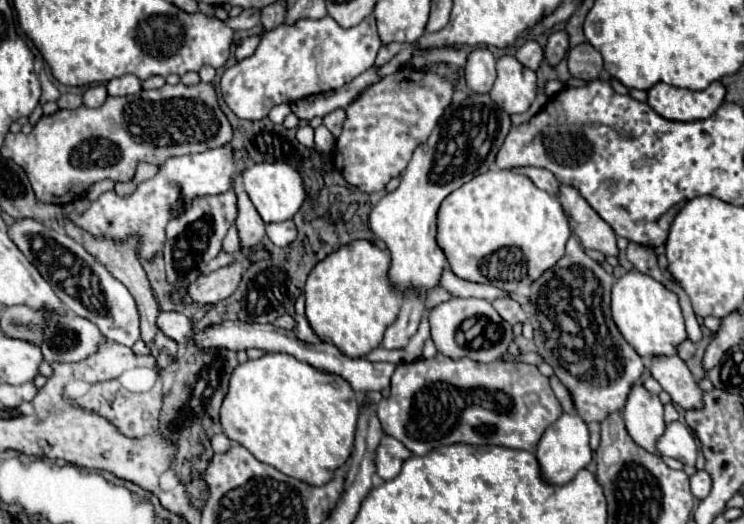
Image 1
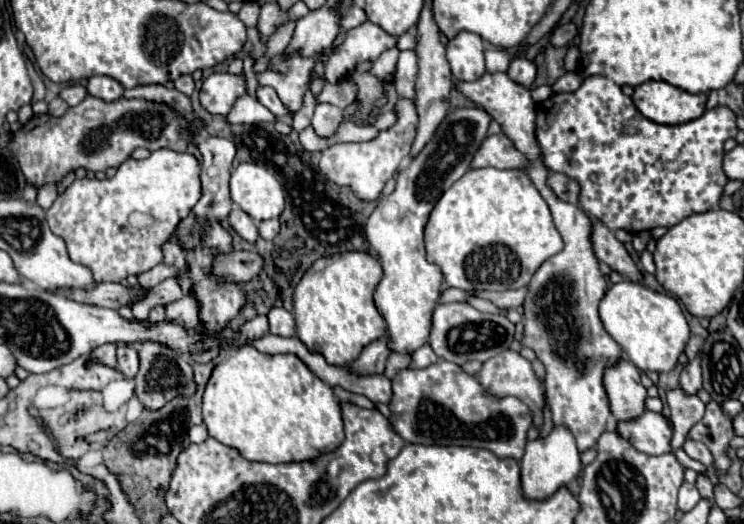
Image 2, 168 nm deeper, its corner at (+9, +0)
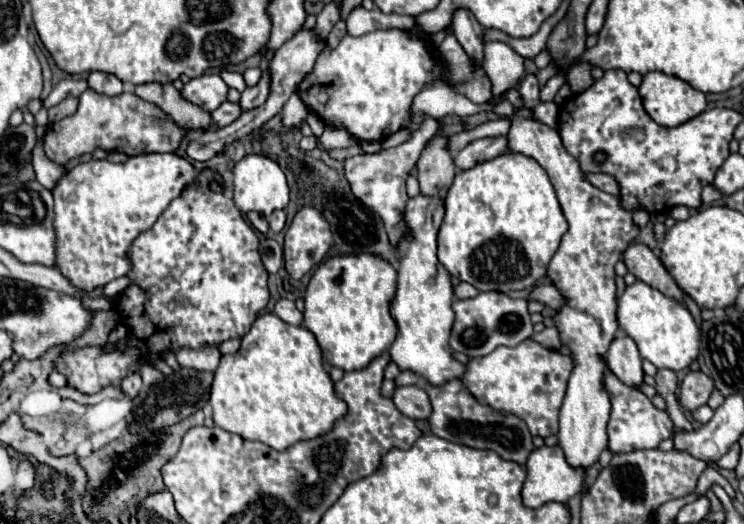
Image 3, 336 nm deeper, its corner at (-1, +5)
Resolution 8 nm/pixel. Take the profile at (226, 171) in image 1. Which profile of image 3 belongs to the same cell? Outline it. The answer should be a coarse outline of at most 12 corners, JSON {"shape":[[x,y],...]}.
{"shape":[[176,152],[90,160],[52,190],[58,270],[84,290],[198,170]]}

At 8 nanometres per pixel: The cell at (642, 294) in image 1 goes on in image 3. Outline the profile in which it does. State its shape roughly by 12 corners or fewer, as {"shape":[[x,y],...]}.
{"shape":[[640,280],[618,298],[640,356],[676,372],[698,358],[682,302]]}

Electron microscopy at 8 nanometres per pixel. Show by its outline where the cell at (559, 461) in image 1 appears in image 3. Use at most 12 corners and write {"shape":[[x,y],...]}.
{"shape":[[536,448],[526,462],[528,508],[582,492],[584,468],[562,448]]}

